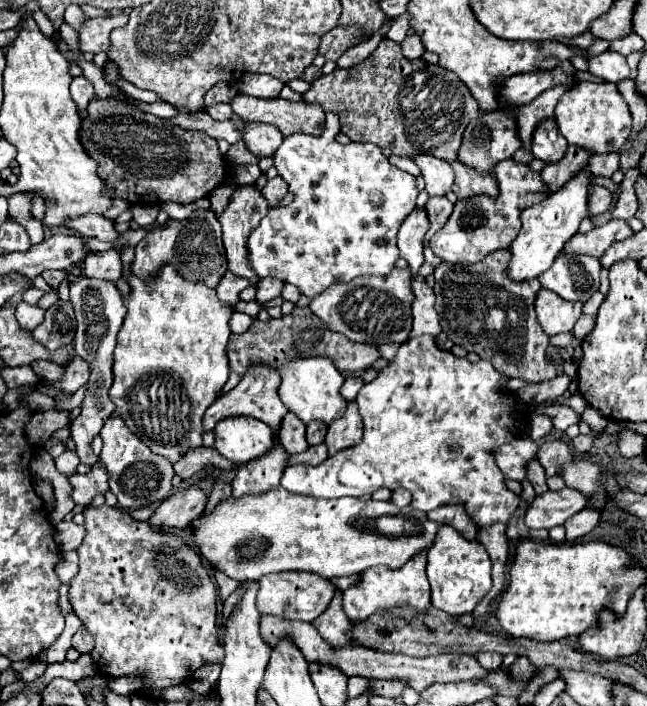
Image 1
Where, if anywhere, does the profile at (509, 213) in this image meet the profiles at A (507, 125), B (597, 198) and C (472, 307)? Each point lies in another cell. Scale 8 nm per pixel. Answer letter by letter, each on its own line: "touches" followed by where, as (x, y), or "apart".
A: touches (498, 162)
B: apart
C: touches (477, 261)

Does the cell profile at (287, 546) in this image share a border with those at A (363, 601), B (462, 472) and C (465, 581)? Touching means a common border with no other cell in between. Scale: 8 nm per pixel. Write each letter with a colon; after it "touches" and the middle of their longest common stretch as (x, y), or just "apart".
A: touches (389, 567)
B: touches (322, 498)
C: touches (435, 537)

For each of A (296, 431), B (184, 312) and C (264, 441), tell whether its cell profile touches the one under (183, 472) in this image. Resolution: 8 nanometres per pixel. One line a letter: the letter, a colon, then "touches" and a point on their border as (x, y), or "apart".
A: apart
B: touches (185, 453)
C: touches (224, 457)

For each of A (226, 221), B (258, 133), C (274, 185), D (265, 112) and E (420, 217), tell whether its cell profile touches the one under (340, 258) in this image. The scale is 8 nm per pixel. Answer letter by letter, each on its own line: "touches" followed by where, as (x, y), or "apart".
A: touches (248, 248)
B: touches (278, 147)
C: touches (284, 181)
D: touches (309, 133)
E: touches (398, 230)

